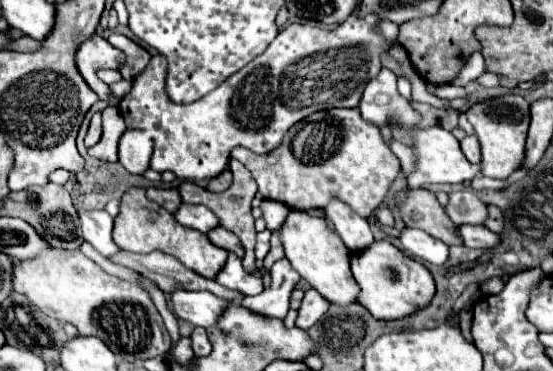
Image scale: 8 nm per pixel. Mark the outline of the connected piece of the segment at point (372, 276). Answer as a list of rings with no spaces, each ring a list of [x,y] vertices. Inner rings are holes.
[[[373,241],[365,251],[351,255],[351,271],[361,287],[357,303],[361,303],[375,319],[403,319],[425,307],[435,295],[435,281],[427,267],[405,255],[389,241]]]

